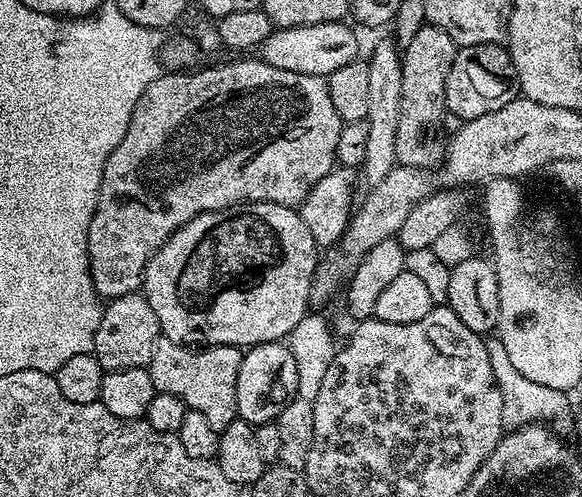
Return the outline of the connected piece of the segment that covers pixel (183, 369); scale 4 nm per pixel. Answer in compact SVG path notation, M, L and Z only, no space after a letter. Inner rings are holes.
M159 338L153 349L153 357L147 364L147 372L153 377L156 391L173 393L181 397L187 410L196 411L205 416L209 425L219 432L237 418L237 369L241 369L243 351L237 347L204 346L196 349L191 345L174 343Z

